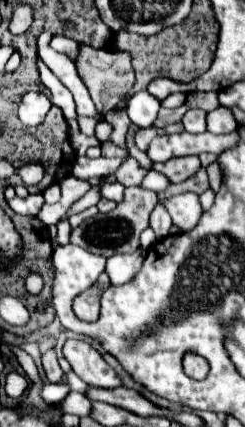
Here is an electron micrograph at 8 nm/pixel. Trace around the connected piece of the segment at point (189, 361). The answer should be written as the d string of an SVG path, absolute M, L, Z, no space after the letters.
M189 351L183 357L183 369L185 369L185 375L189 375L191 379L205 379L209 373L209 363L205 361L205 357Z

